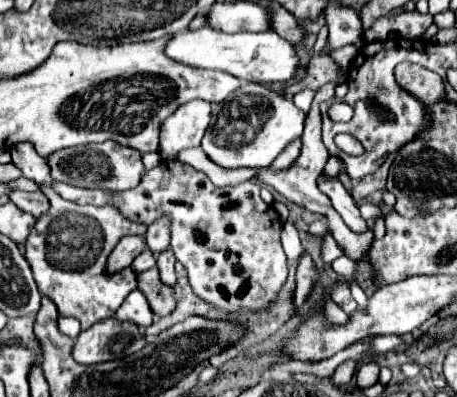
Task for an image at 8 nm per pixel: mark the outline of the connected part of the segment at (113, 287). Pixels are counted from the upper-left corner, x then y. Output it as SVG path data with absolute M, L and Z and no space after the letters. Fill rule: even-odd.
M43 187L43 193L49 199L49 209L35 221L25 241L25 259L33 269L39 291L57 305L59 315L75 317L81 321L81 329L89 329L97 321L113 317L125 297L135 289L131 269L123 269L117 275L105 273L105 261L111 249L121 237L143 235L147 227L131 223L109 205L77 205L61 199L51 187Z

